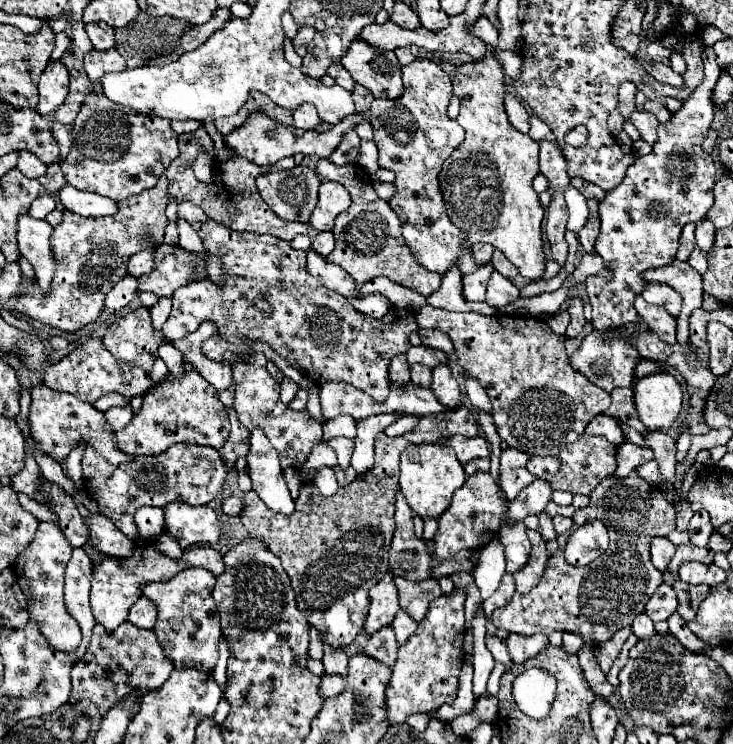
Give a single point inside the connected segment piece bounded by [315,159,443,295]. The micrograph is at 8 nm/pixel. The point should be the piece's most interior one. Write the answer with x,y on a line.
369,242

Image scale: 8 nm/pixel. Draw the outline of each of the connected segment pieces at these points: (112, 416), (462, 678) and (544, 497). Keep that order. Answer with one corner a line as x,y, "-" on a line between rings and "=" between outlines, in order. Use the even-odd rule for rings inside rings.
125,405
125,407
111,407
107,413
105,413
105,419
107,419
107,423
111,425
111,429
113,431
119,431
119,429
123,429
129,421
131,421
131,417
133,417
133,409
131,409
131,405
=
469,653
469,657
465,657
459,675
459,686
457,699
453,701
453,705
445,705
437,709
437,719
443,723
449,723
449,717
459,717
463,713
469,713
475,705
475,695
473,695
473,666
471,663
473,655
=
535,479
529,487
525,487
525,491
521,491
521,495
517,495
517,499
509,503
507,519
523,521
527,515
539,515
551,501
551,495
551,483
545,479

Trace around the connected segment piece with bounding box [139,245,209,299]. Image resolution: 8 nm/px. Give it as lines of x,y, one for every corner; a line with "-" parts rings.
175,245
173,251
159,261
153,273
139,279
139,291
151,291
159,299
171,297
175,289
207,277
209,273
205,271
205,257
181,249
181,245

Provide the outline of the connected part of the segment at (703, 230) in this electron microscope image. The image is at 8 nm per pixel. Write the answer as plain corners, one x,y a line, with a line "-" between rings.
699,221
697,229
695,229
695,237
697,237
697,247
703,253
709,253
715,245
715,227
709,221

